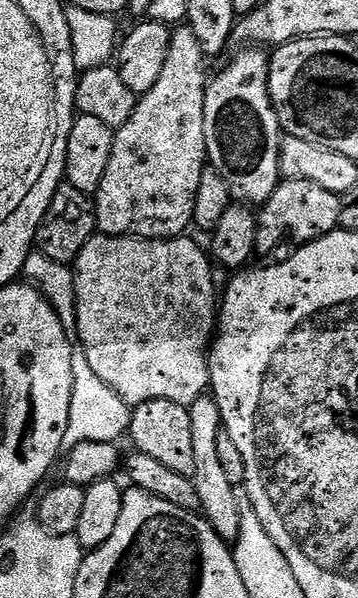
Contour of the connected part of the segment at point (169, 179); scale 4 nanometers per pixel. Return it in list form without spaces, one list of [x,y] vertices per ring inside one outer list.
[[[183,24],[173,31],[170,35],[170,43],[168,44],[168,57],[164,59],[164,68],[160,71],[160,76],[156,80],[156,84],[152,84],[152,88],[148,88],[148,92],[139,97],[136,108],[132,112],[132,116],[128,120],[128,124],[117,127],[114,131],[114,143],[112,144],[112,160],[108,160],[108,168],[104,171],[104,180],[100,180],[100,188],[92,195],[94,200],[94,211],[96,212],[96,220],[98,221],[98,230],[104,234],[110,234],[114,238],[181,238],[187,233],[186,229],[191,229],[194,221],[194,209],[196,208],[196,188],[200,188],[200,176],[203,170],[207,169],[208,159],[206,157],[206,141],[204,140],[204,100],[206,99],[206,87],[208,85],[208,74],[206,78],[206,62],[208,55],[204,52],[204,48],[200,48],[200,40],[196,40],[196,32],[192,32],[189,24]]]

